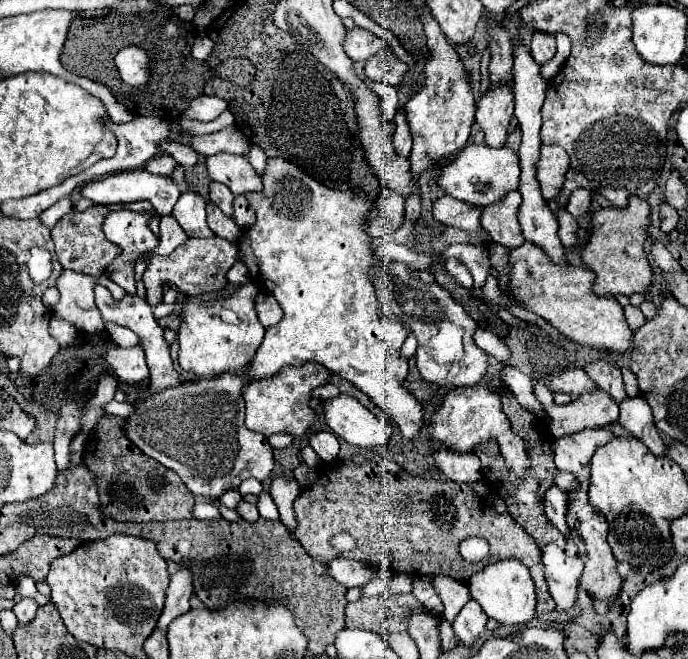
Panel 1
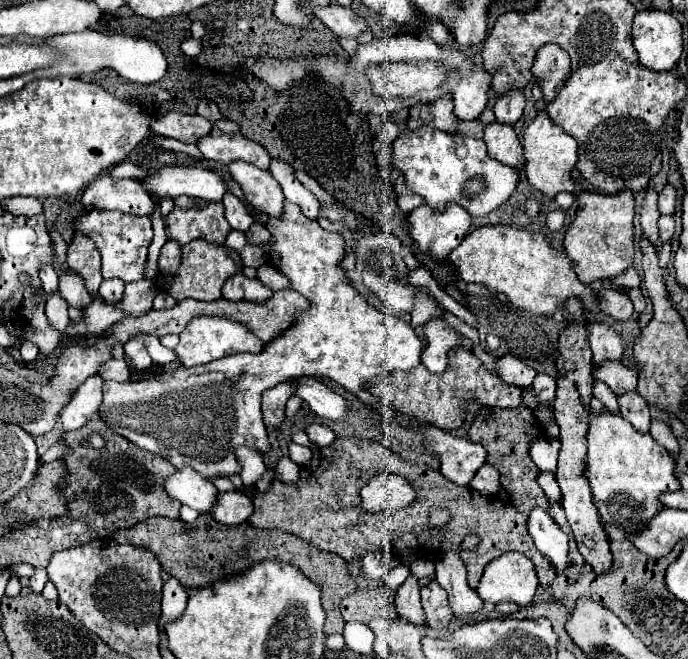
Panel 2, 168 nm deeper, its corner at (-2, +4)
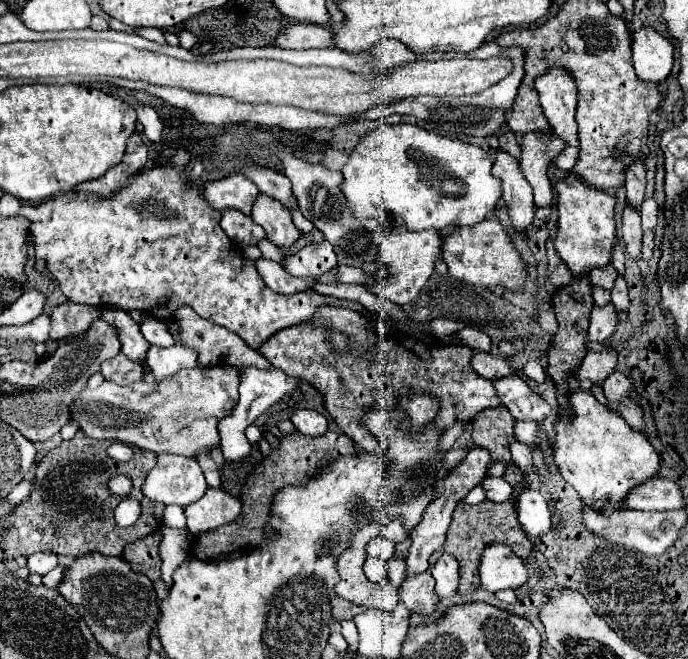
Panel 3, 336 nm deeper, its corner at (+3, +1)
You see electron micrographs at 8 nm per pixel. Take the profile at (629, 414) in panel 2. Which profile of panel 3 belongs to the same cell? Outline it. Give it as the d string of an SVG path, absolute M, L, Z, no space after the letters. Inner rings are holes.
M613 370L607 376L607 380L603 382L603 390L605 390L605 396L609 398L609 404L611 404L611 400L621 400L621 398L629 396L631 382L625 374L621 374L619 370Z

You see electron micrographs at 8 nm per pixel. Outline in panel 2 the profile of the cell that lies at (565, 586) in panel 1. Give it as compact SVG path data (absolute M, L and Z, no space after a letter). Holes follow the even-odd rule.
M534 509L530 513L528 531L532 533L536 549L550 559L558 573L562 573L562 569L568 567L568 535L544 513L544 509Z

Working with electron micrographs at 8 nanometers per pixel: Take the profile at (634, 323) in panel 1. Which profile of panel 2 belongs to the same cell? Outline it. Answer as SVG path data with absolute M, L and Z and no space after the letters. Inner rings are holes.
M602 289L602 311L606 311L606 315L618 319L618 321L626 321L632 315L632 301L614 289Z

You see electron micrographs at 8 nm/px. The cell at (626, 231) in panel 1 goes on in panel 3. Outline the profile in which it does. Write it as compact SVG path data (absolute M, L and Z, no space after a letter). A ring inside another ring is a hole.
M569 174L555 186L559 224L555 250L575 276L585 276L593 268L603 268L611 262L615 246L615 198L603 190L589 188L581 178Z

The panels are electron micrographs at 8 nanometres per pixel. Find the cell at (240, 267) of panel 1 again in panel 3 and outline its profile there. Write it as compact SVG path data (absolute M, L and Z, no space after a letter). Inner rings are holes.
M259 258L257 266L259 266L259 274L263 274L263 280L267 280L267 286L271 290L275 290L277 294L303 292L317 282L317 278L295 278L295 276L287 274L285 268L279 266L277 262L271 262L265 258Z

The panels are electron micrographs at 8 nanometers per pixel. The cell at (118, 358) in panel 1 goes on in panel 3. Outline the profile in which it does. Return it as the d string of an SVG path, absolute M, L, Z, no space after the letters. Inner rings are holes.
M103 306L101 308L101 320L105 320L109 326L115 326L119 342L121 342L121 352L131 358L131 360L143 360L147 350L149 350L149 342L141 336L137 322L133 322L133 318L129 316L129 312L123 312L115 306Z

